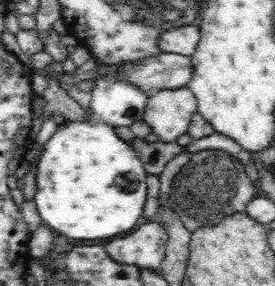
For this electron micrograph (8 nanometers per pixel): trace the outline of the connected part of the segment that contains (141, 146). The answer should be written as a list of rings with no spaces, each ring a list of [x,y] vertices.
[[[133,137],[127,143],[144,165],[145,171],[155,175],[159,175],[172,158],[184,151],[182,146],[175,142],[164,143],[161,140],[151,142]]]

